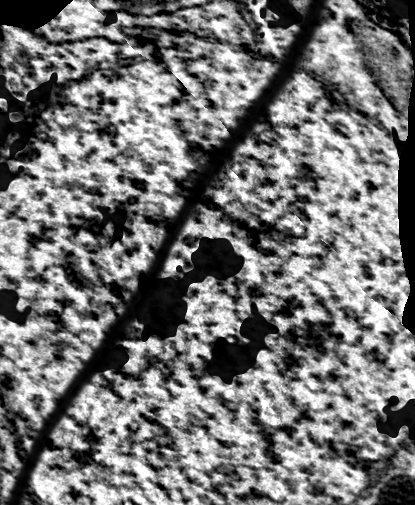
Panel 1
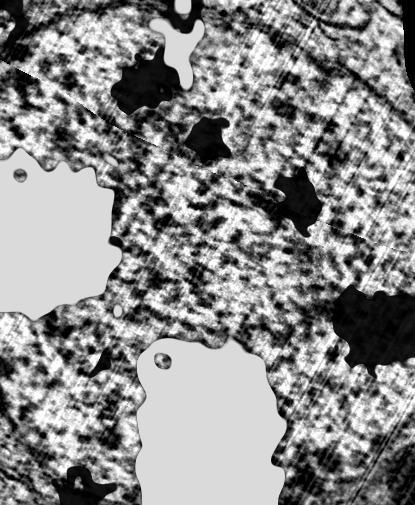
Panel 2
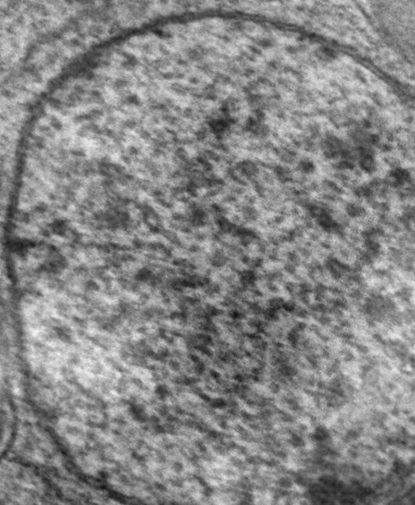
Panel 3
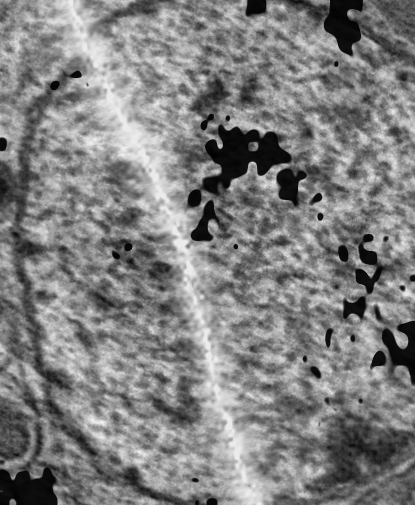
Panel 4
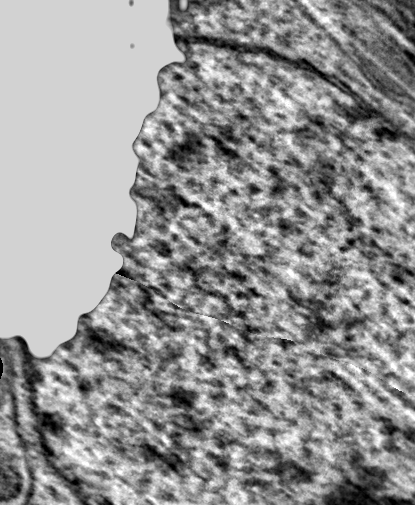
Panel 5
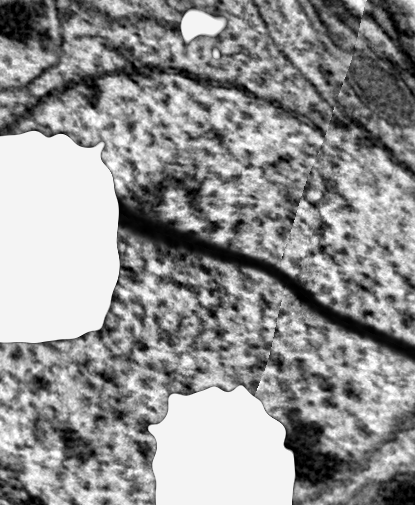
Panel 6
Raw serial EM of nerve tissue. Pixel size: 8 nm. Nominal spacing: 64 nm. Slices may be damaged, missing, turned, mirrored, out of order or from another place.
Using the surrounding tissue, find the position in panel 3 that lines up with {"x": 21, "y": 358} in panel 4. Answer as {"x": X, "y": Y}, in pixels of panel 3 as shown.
{"x": 1, "y": 353}

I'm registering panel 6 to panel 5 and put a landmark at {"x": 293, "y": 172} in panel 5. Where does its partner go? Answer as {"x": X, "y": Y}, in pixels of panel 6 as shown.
{"x": 258, "y": 207}

